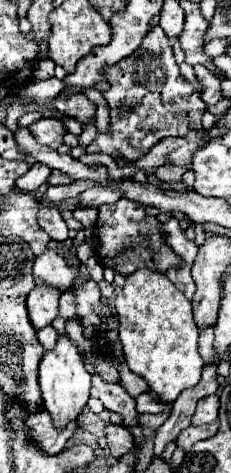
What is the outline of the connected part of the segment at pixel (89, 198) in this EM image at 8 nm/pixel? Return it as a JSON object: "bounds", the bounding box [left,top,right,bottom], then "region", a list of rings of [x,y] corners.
{"bounds":[78,186,120,208],"region":[[[92,186],[88,190],[84,190],[78,196],[78,204],[80,206],[92,206],[98,208],[102,204],[116,204],[116,200],[120,200],[120,192],[116,192],[116,188],[100,188],[100,186]]]}

